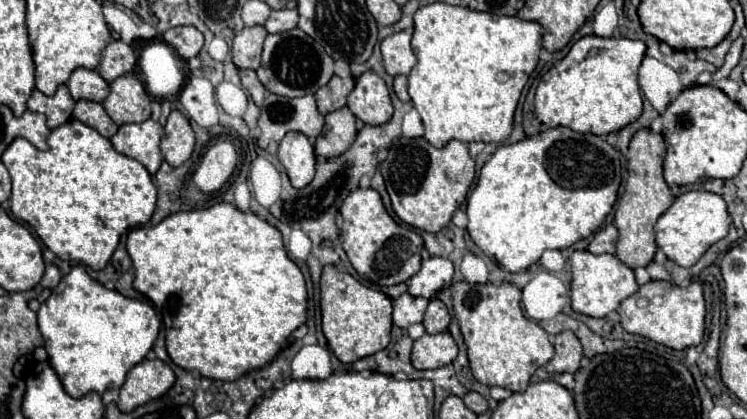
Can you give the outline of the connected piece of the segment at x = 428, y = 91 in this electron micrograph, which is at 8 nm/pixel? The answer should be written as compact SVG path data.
M447 3L419 7L411 41L417 65L409 75L409 95L423 119L425 139L435 147L451 139L507 141L517 101L539 61L541 37L539 23L519 17L497 17Z

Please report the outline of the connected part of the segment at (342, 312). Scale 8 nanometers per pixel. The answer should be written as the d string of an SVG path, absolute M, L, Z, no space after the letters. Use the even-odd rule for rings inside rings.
M335 265L323 267L321 275L321 315L323 315L323 335L329 349L341 363L355 363L385 349L391 341L391 299L359 283L349 273Z

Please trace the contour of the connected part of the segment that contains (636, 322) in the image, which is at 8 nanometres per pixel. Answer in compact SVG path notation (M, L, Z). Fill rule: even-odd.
M649 281L619 305L619 315L621 327L627 333L643 335L655 343L681 351L685 347L699 345L703 339L705 333L703 287L701 283L689 283L687 287L679 287L671 281Z

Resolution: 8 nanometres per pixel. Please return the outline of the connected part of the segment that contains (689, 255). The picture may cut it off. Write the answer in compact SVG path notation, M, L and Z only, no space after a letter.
M687 191L679 195L673 205L659 217L655 225L657 247L681 267L691 267L699 257L717 241L721 241L731 227L731 215L727 213L727 203L717 193L707 191Z

